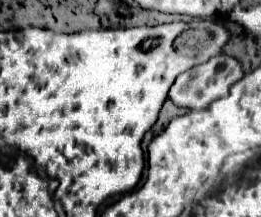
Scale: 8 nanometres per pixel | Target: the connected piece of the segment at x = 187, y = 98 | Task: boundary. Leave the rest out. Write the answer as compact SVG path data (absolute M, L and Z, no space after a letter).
M225 53L211 57L209 61L191 67L179 75L169 89L169 99L177 107L205 109L215 99L229 93L231 85L243 77L243 65Z

